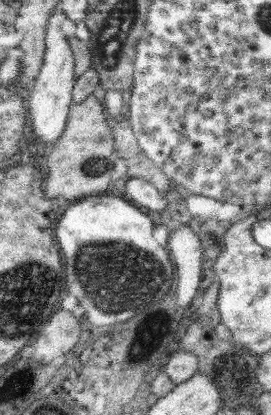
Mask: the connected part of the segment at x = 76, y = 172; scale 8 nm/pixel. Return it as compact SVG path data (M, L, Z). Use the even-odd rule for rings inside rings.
M88 95L80 104L72 102L64 132L53 145L47 159L48 175L43 185L47 198L64 196L66 202L70 203L74 198L82 198L86 194L104 192L112 176L112 162L117 158L114 141L109 115L100 95ZM106 160L110 166L108 170Z

